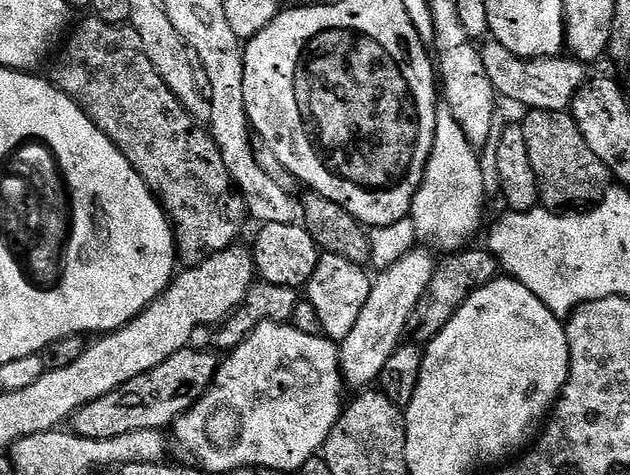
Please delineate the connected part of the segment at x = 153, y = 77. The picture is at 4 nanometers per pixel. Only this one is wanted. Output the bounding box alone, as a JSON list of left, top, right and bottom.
[51,16,247,267]

